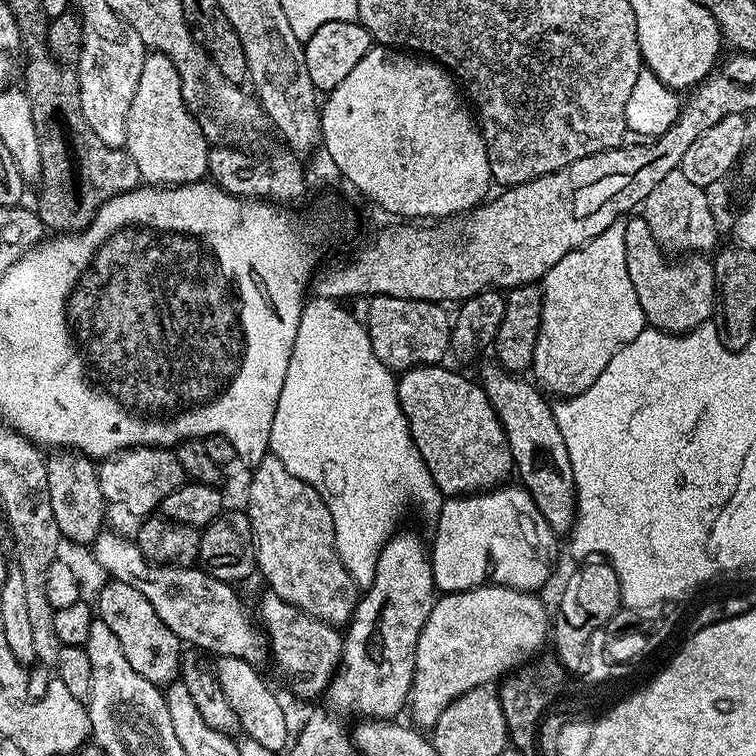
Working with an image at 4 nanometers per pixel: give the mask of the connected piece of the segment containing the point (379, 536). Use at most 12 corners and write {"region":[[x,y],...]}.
{"region":[[305,303],[268,446],[314,486],[357,589],[438,490],[393,369]]}

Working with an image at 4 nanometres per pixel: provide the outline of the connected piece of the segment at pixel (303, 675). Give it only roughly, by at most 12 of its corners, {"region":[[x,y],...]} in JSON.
{"region":[[271,590],[260,596],[271,659],[304,692],[340,667],[341,629]]}

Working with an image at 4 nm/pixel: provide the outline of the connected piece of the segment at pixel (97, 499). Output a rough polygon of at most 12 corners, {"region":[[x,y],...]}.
{"region":[[91,456],[47,457],[50,507],[65,541],[91,545],[106,501]]}

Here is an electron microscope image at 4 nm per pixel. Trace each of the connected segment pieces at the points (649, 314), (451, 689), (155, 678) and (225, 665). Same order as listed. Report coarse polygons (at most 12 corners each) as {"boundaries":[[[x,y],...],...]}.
{"boundaries":[[[640,214],[627,273],[647,323],[677,334],[709,323],[713,261],[673,258]],[[443,593],[418,634],[406,705],[435,728],[550,636],[537,593]],[[109,579],[98,619],[151,684],[180,675],[182,641],[142,590]],[[222,656],[214,671],[239,731],[276,754],[288,716],[257,665]]]}

